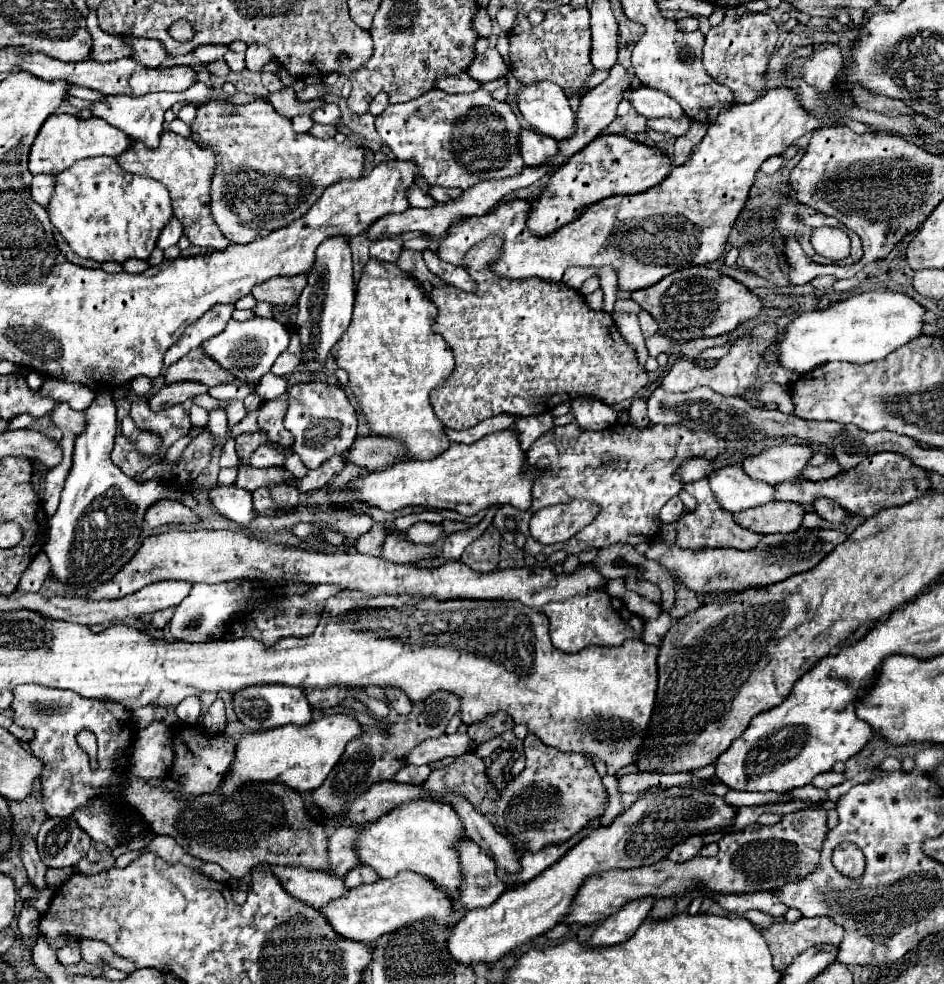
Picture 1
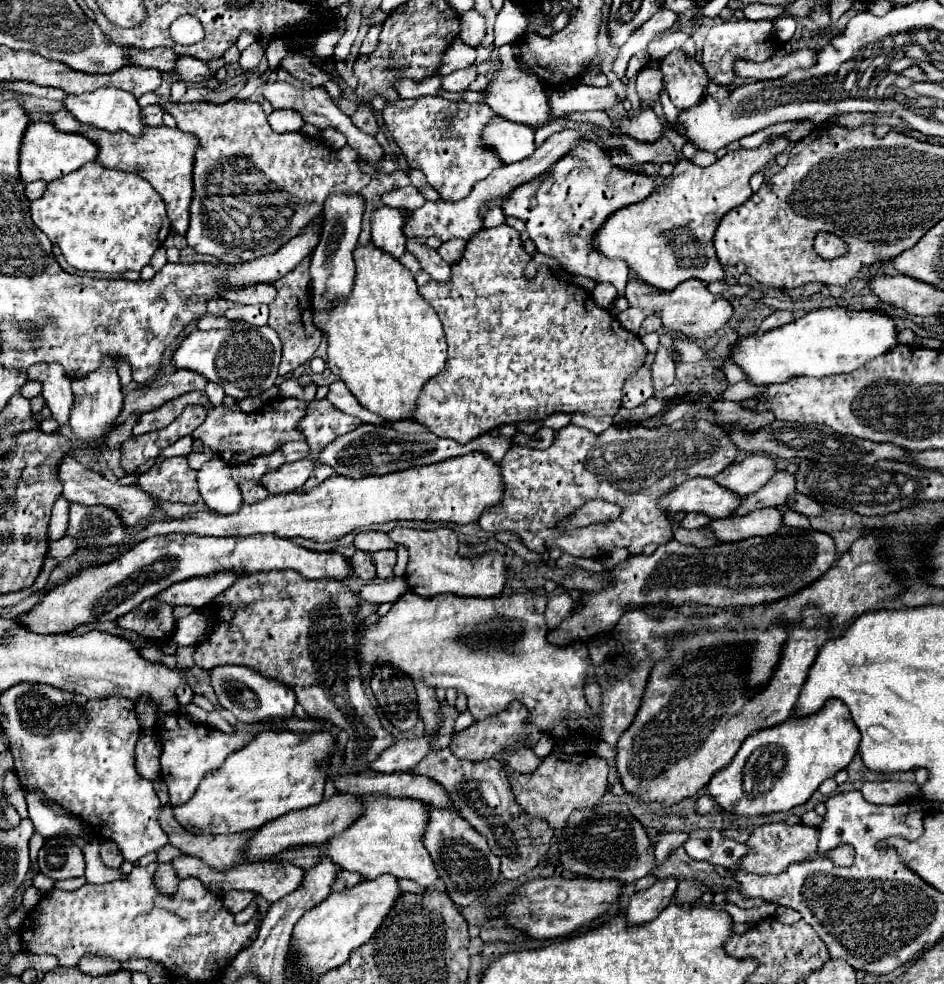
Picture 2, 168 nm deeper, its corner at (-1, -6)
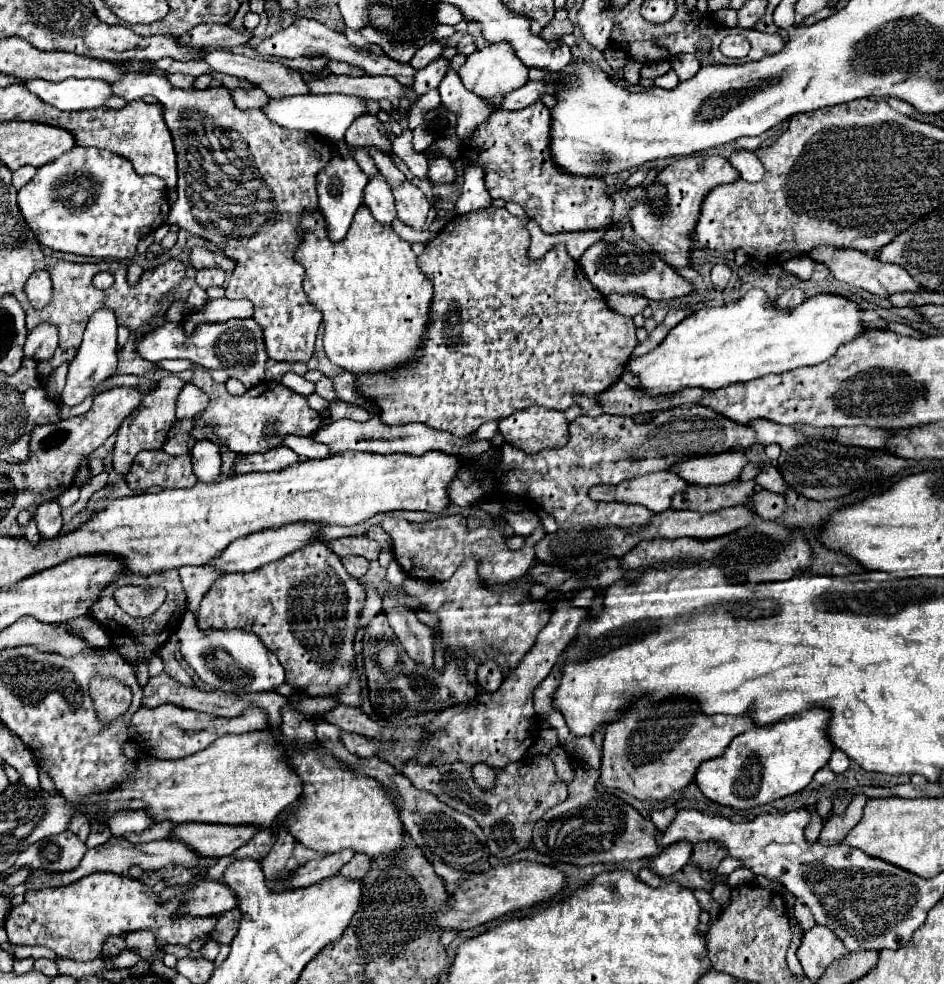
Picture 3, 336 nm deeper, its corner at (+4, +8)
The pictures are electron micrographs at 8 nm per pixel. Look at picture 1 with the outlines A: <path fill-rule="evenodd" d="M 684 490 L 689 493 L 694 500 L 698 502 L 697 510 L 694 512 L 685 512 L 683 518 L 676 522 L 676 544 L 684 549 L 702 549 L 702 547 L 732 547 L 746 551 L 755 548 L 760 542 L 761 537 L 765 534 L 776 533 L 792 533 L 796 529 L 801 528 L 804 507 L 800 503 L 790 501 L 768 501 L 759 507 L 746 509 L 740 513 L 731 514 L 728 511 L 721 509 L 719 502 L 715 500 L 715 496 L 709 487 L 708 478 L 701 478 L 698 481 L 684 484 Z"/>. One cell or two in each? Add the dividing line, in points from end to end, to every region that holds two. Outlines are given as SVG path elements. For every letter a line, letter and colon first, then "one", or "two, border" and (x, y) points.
A: two, border (732, 514), (733, 519), (744, 528), (762, 535)

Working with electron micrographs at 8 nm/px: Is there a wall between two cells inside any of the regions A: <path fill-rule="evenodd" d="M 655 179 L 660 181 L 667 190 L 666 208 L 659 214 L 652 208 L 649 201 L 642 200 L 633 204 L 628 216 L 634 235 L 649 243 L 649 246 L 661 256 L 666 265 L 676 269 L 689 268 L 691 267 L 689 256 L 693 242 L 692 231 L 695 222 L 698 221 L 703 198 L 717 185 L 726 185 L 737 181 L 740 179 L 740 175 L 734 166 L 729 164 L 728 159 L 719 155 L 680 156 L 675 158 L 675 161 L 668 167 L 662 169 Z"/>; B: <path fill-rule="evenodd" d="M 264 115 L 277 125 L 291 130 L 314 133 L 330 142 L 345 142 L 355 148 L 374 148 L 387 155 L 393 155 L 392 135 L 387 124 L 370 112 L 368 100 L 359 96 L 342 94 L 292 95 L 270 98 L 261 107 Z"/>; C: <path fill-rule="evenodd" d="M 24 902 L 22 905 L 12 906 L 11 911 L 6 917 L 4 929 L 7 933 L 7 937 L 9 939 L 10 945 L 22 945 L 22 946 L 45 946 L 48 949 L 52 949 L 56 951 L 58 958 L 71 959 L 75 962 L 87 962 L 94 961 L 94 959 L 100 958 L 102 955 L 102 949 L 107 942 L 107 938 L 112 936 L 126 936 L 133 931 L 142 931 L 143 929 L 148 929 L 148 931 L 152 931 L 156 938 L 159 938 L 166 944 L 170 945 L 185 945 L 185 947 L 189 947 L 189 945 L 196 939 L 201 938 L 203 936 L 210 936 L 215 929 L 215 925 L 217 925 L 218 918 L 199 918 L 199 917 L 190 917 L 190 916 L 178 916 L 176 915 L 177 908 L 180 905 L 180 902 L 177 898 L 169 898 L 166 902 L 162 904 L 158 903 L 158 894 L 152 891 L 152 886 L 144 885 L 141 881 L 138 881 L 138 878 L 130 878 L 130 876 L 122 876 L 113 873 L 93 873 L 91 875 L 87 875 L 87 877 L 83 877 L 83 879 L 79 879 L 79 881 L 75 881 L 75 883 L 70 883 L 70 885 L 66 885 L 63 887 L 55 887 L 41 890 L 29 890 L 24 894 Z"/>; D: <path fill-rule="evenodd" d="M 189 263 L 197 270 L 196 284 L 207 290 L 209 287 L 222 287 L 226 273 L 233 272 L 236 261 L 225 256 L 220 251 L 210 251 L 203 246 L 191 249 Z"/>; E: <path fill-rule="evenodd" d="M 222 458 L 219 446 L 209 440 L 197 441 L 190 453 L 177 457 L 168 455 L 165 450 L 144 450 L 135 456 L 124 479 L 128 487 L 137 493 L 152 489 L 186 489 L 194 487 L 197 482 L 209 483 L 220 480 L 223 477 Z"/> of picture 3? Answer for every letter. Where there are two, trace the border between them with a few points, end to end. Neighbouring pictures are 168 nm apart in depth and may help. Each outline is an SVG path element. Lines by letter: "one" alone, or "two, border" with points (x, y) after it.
A: one
B: two, border (370, 113), (359, 116), (344, 131), (344, 141)
C: one
D: two, border (197, 270), (214, 267), (220, 268), (225, 274)
E: two, border (189, 453), (192, 472), (198, 481)

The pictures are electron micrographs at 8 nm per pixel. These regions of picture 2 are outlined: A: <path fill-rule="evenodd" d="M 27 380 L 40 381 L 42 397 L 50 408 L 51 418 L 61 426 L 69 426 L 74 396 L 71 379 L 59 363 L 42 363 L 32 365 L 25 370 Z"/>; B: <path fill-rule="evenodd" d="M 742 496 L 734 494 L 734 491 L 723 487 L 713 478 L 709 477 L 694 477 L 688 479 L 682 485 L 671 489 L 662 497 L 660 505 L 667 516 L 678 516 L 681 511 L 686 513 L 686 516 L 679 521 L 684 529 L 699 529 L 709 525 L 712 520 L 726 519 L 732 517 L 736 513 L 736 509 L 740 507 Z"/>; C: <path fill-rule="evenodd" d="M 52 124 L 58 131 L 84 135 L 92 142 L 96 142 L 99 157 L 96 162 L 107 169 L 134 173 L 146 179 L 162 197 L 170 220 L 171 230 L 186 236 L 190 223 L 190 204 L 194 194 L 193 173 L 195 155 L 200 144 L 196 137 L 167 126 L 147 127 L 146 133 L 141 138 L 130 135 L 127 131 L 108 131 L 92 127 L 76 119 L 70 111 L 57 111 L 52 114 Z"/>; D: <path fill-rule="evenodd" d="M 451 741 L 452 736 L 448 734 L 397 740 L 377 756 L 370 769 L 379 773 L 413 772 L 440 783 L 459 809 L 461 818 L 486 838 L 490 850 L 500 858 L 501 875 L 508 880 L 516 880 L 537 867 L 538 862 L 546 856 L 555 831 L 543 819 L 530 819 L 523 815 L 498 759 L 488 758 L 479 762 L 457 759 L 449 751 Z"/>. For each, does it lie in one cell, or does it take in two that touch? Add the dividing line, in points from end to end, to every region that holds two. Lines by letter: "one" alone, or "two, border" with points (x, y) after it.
A: one
B: two, border (686, 513), (691, 511), (700, 512), (713, 519)
C: one
D: two, border (448, 750), (443, 749), (435, 753), (429, 753), (413, 771)

